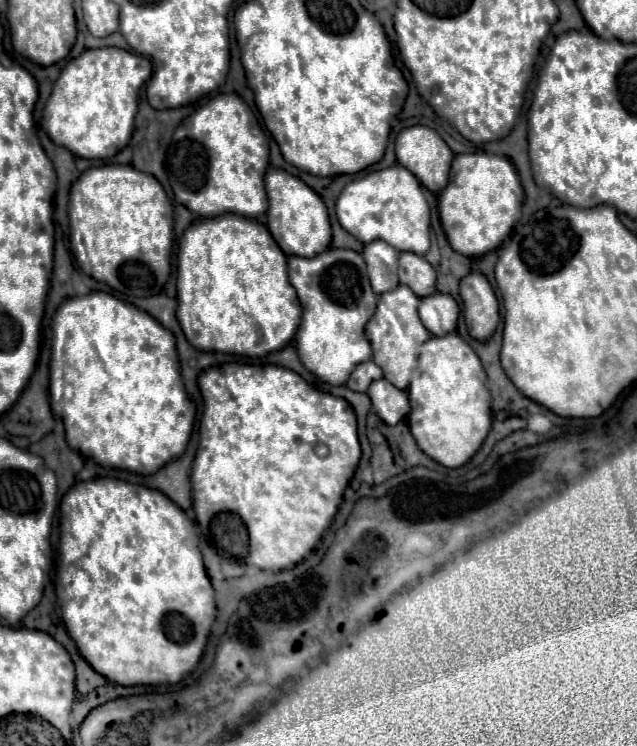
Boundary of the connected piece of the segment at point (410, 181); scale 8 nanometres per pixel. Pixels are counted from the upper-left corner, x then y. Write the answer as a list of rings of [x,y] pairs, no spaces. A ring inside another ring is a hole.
[[[402,165],[372,171],[362,179],[350,181],[338,201],[336,215],[340,225],[358,241],[388,241],[398,251],[424,255],[430,247],[430,207],[422,195],[420,181]]]

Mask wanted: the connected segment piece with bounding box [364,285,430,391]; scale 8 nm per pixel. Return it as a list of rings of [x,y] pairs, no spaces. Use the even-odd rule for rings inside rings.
[[[398,285],[396,289],[382,293],[378,297],[376,313],[364,327],[366,339],[370,341],[374,351],[374,363],[382,369],[384,379],[388,379],[392,385],[396,385],[402,391],[408,387],[410,375],[416,369],[416,357],[420,345],[430,339],[428,329],[422,325],[418,317],[418,303],[420,299],[406,285]]]

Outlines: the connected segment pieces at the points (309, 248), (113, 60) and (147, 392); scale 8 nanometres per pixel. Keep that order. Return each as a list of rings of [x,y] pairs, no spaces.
[[[270,169],[264,179],[264,187],[268,193],[268,229],[272,219],[272,237],[280,245],[280,249],[286,255],[300,255],[300,257],[314,257],[316,253],[322,253],[330,247],[332,229],[330,219],[324,201],[318,197],[314,189],[310,189],[306,183],[302,183],[298,177],[282,171],[282,169]]]
[[[118,47],[86,49],[80,57],[72,59],[56,79],[52,95],[44,107],[42,129],[56,145],[70,149],[76,157],[84,157],[84,159],[114,157],[122,147],[126,147],[132,135],[134,115],[138,109],[138,93],[142,83],[148,81],[150,75],[152,75],[152,63],[146,57],[140,57],[136,53]]]
[[[94,291],[64,301],[53,319],[52,330],[50,381],[54,371],[60,371],[64,383],[60,411],[54,411],[52,405],[52,385],[49,386],[50,405],[54,417],[63,422],[72,449],[80,451],[84,457],[92,457],[102,467],[126,469],[140,475],[152,475],[184,453],[194,423],[194,403],[184,391],[174,335],[168,329],[146,311],[114,295]]]

